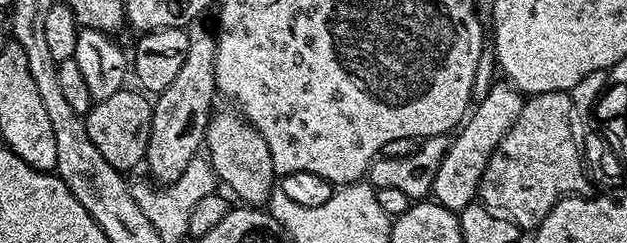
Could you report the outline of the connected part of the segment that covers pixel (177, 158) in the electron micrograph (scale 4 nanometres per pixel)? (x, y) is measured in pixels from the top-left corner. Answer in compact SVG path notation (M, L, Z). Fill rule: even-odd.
M202 20L191 22L186 26L189 35L189 51L185 51L185 63L181 71L177 71L177 79L169 83L163 93L158 94L153 101L153 127L149 131L149 147L145 158L145 169L152 173L154 180L160 186L168 186L181 177L185 167L191 160L200 156L207 136L207 124L211 122L211 114L217 90L215 87L215 34L210 24L203 25Z

